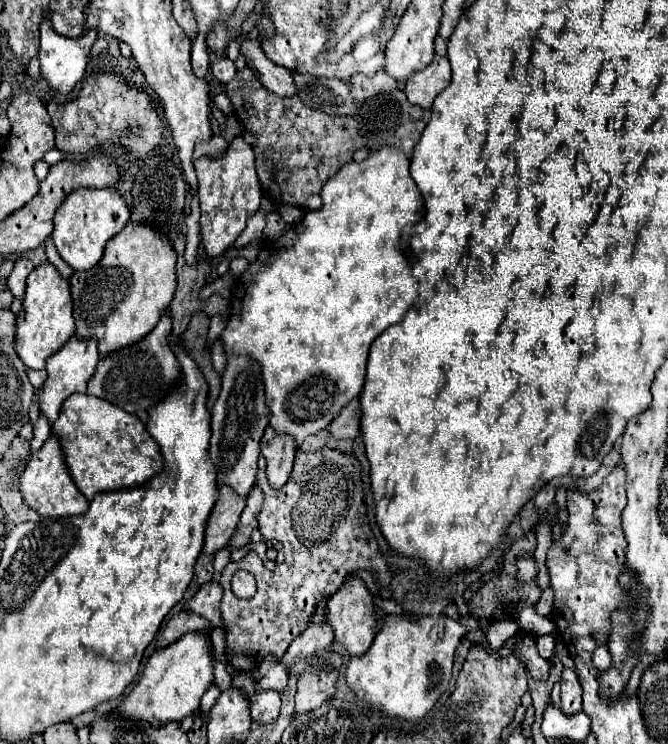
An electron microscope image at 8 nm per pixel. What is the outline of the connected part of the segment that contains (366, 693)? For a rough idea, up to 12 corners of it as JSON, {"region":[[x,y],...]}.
{"region":[[388,615],[350,659],[376,713],[418,723],[446,693],[454,651],[482,631],[500,651],[514,621]]}

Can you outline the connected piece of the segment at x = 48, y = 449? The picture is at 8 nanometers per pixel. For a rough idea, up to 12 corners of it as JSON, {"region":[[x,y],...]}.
{"region":[[50,437],[20,477],[24,503],[42,517],[88,511]]}

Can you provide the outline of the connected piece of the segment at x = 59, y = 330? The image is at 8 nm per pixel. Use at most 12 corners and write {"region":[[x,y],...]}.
{"region":[[52,263],[28,275],[16,351],[44,369],[72,335],[70,283]]}

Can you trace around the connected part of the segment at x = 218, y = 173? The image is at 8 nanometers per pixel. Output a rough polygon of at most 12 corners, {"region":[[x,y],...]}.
{"region":[[252,145],[196,161],[202,243],[234,245],[262,189]]}

